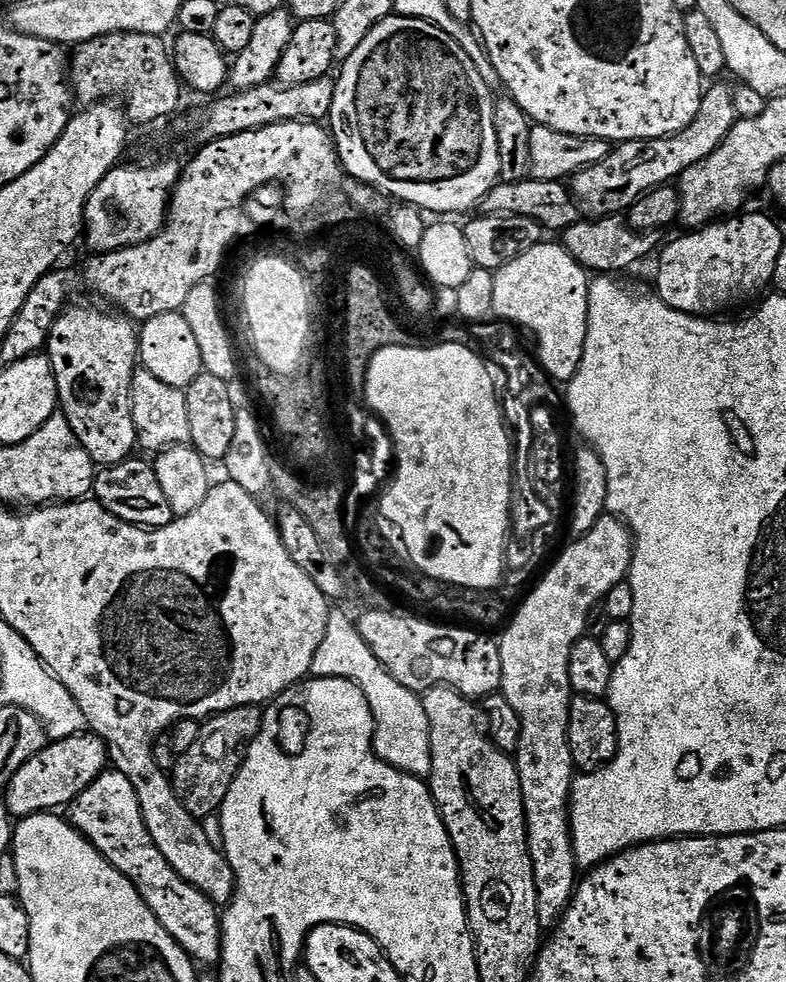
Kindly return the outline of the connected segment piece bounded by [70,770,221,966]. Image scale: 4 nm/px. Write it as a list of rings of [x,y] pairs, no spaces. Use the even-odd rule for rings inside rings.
[[[105,770],[98,779],[90,782],[90,786],[70,805],[70,823],[88,839],[89,842],[114,865],[131,884],[138,894],[150,906],[152,913],[162,922],[162,926],[182,946],[185,954],[192,957],[200,966],[216,966],[220,962],[220,918],[218,906],[202,890],[190,886],[166,858],[162,858],[162,850],[154,846],[154,838],[150,838],[150,830],[146,830],[146,822],[142,818],[142,806],[138,806],[138,794],[134,794],[134,786],[130,786],[130,778],[115,770]]]

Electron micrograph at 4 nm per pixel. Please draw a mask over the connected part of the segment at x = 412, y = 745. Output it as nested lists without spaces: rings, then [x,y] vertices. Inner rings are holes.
[[[329,611],[326,638],[322,638],[318,654],[314,654],[311,675],[316,678],[337,676],[343,680],[353,680],[370,702],[370,710],[376,723],[376,733],[372,735],[376,753],[398,770],[408,772],[411,776],[427,777],[432,770],[432,751],[423,699],[402,686],[380,665],[378,658],[374,658],[355,619],[351,620],[344,612]]]

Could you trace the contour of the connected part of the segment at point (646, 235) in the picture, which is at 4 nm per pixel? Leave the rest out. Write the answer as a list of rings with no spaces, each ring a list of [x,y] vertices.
[[[620,214],[599,218],[581,218],[574,226],[564,229],[562,233],[562,243],[570,254],[570,258],[577,260],[585,270],[592,274],[620,274],[616,272],[624,272],[627,268],[642,263],[652,251],[655,253],[661,247],[662,239],[660,238],[662,238],[660,232],[635,232],[629,226],[627,219]]]

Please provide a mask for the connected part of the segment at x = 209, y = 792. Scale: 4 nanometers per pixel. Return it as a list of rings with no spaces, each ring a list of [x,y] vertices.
[[[254,704],[220,712],[217,716],[205,719],[202,724],[204,733],[198,742],[194,742],[190,750],[177,755],[170,779],[182,806],[186,806],[186,810],[190,810],[197,820],[202,822],[208,815],[219,813],[234,778],[244,764],[248,747],[260,732],[263,721],[263,711]]]

